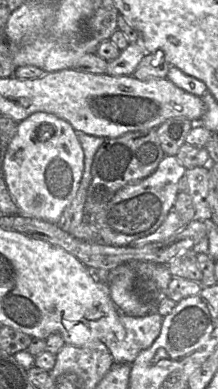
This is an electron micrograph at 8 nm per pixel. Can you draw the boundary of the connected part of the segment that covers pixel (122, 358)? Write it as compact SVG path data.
M119 307L116 308L126 332L125 338L121 341L105 340L104 343L115 363L132 364L136 357L157 339L164 317L158 312L143 317L132 317Z

